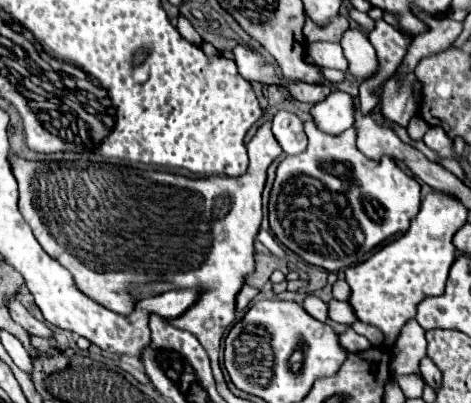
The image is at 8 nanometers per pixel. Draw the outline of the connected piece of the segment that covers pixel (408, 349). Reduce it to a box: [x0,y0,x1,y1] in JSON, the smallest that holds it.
[390,320,426,376]

